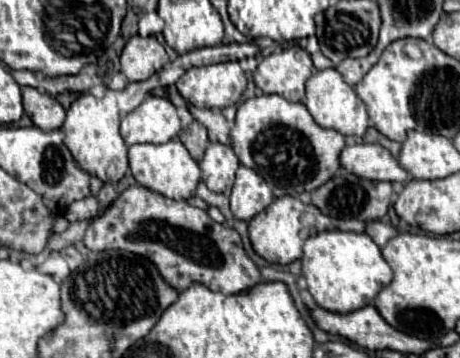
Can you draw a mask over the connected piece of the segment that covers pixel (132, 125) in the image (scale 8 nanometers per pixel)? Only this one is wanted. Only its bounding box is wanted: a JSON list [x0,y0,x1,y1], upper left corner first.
[120,96,180,146]

